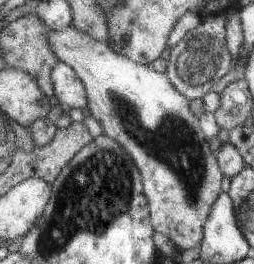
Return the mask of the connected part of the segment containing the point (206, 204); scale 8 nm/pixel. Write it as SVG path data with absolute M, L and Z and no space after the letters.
M69 25L62 31L49 30L48 41L53 52L63 62L72 66L88 92L90 114L103 128L103 134L120 142L134 158L144 176L144 191L151 209L151 218L156 232L169 234L177 248L195 248L204 237L204 224L220 197L224 179L220 161L211 150L209 140L199 124L199 117L193 112L190 98L181 94L168 74L157 72L151 65L136 60L115 50L108 41L102 41L89 33Z

